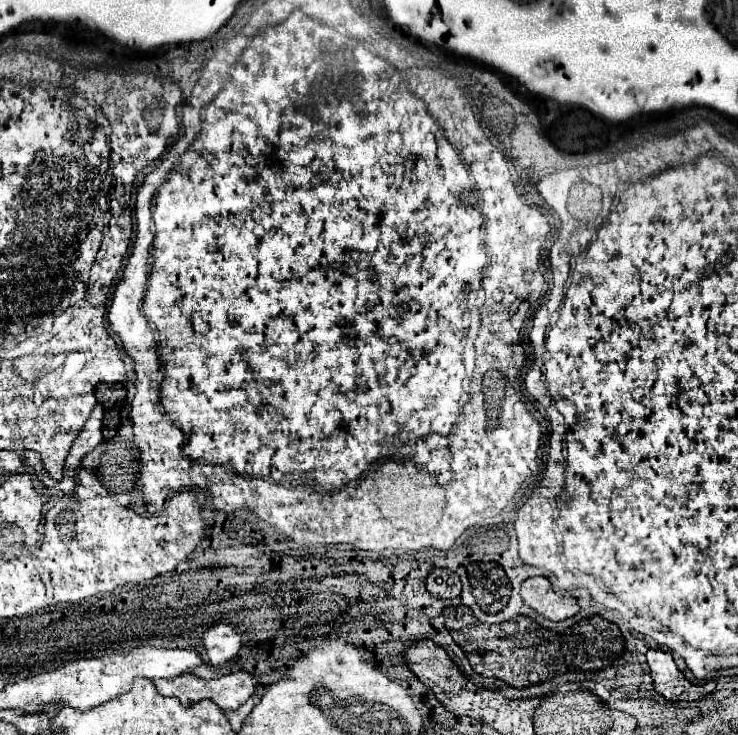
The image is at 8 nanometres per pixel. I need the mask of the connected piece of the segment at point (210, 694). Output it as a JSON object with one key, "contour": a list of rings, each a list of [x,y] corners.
{"contour":[[[242,670],[212,680],[182,674],[168,680],[154,680],[154,684],[162,696],[174,696],[186,708],[200,700],[212,700],[222,710],[238,710],[256,692],[252,674]]]}

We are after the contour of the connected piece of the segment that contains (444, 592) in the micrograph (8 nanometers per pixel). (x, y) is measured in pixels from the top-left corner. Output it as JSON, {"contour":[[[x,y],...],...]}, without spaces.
{"contour":[[[438,568],[428,574],[426,590],[436,598],[456,598],[462,586],[460,586],[460,578],[454,572]]]}

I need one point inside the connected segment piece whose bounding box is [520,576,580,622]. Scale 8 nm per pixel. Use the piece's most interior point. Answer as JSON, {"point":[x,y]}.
{"point":[536,592]}

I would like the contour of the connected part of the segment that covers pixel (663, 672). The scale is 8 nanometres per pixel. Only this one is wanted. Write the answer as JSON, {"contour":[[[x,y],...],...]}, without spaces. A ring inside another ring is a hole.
{"contour":[[[648,650],[646,654],[648,666],[652,670],[654,690],[664,696],[666,700],[700,700],[706,694],[714,692],[716,682],[706,682],[700,686],[694,686],[684,678],[684,674],[678,670],[674,658],[670,652],[662,650]]]}

